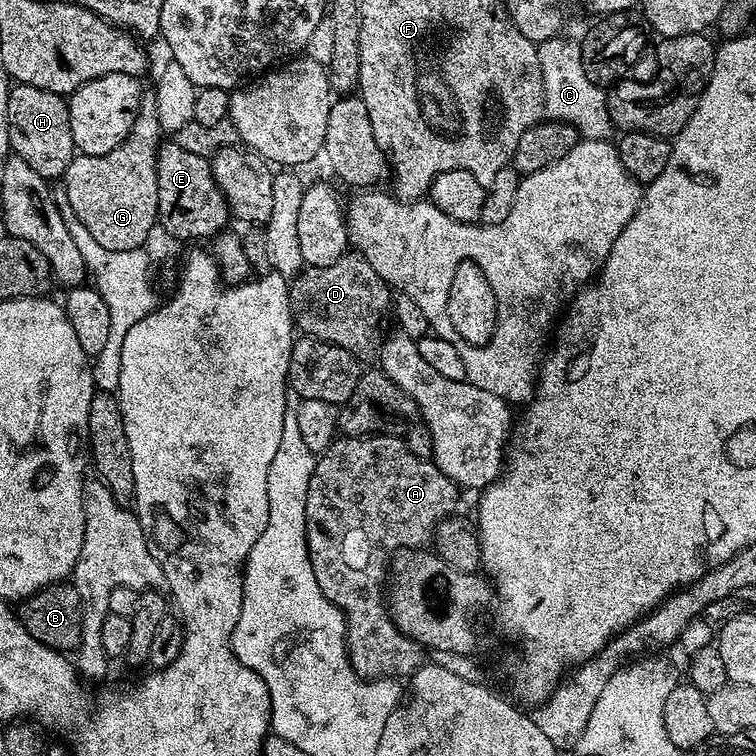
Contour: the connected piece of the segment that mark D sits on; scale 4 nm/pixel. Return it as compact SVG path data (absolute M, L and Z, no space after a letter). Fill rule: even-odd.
M355 250L344 252L331 266L305 267L288 289L293 325L303 335L342 346L342 350L357 358L375 357L379 353L386 336L384 315L389 315L393 299L378 270Z

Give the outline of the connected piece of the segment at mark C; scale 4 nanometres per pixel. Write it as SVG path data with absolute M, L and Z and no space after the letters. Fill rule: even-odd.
M561 34L543 40L536 45L538 50L538 66L542 66L542 82L544 83L544 111L547 119L560 120L564 124L574 126L585 140L612 140L614 125L610 118L610 96L599 84L586 78L586 66L582 66L582 50L580 40L567 40Z

